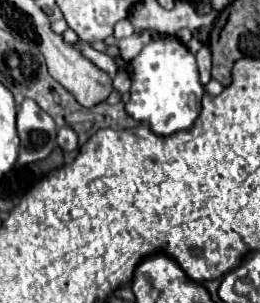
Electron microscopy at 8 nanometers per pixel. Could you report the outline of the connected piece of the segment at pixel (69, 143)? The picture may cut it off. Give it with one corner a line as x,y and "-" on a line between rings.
61,127
57,133
57,143
63,151
75,151
77,149
77,135
71,127

